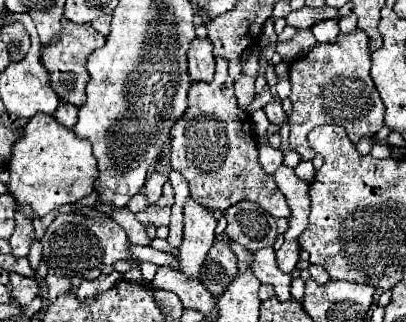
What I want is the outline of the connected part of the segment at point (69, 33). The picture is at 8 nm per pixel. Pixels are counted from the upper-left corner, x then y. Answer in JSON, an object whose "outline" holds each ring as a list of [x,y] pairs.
{"outline":[[[69,19],[61,21],[59,39],[53,41],[51,45],[41,47],[41,63],[45,65],[45,69],[49,73],[49,83],[55,89],[55,93],[59,95],[59,99],[63,99],[65,103],[77,105],[77,107],[83,105],[85,85],[89,81],[85,61],[95,49],[99,49],[103,45],[105,45],[105,37],[101,33],[97,33],[91,25],[77,25],[77,23],[71,23]]]}

